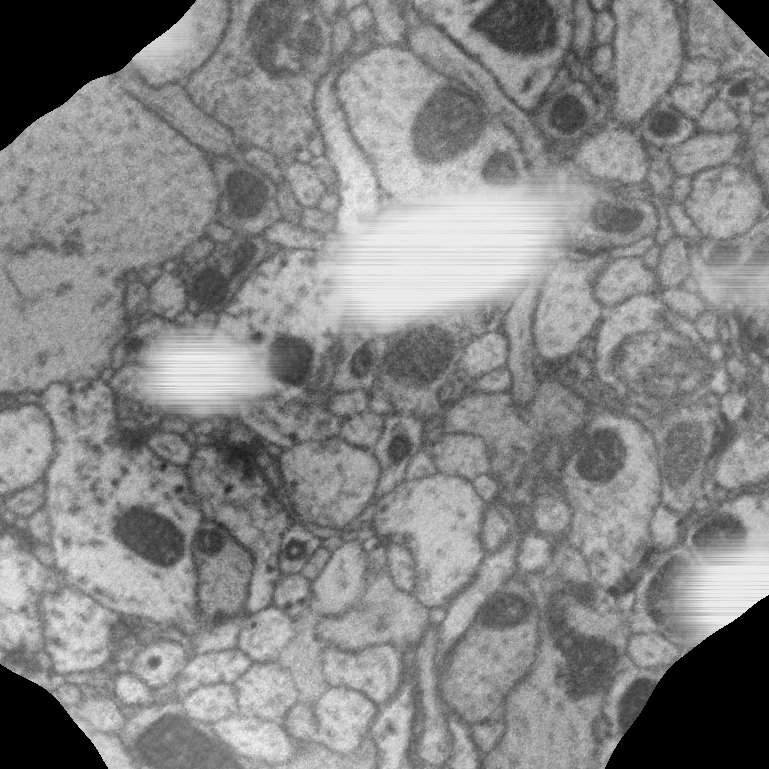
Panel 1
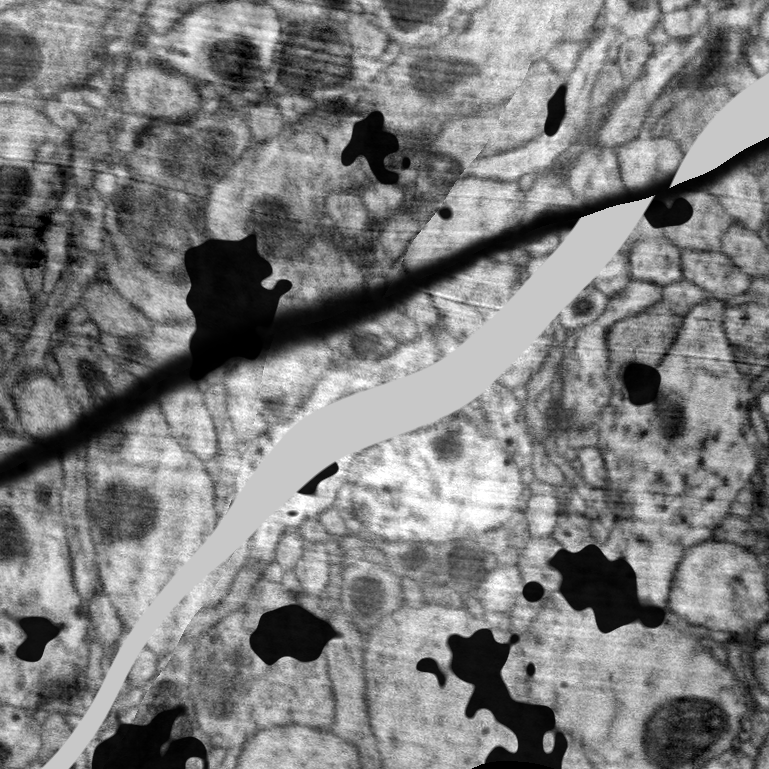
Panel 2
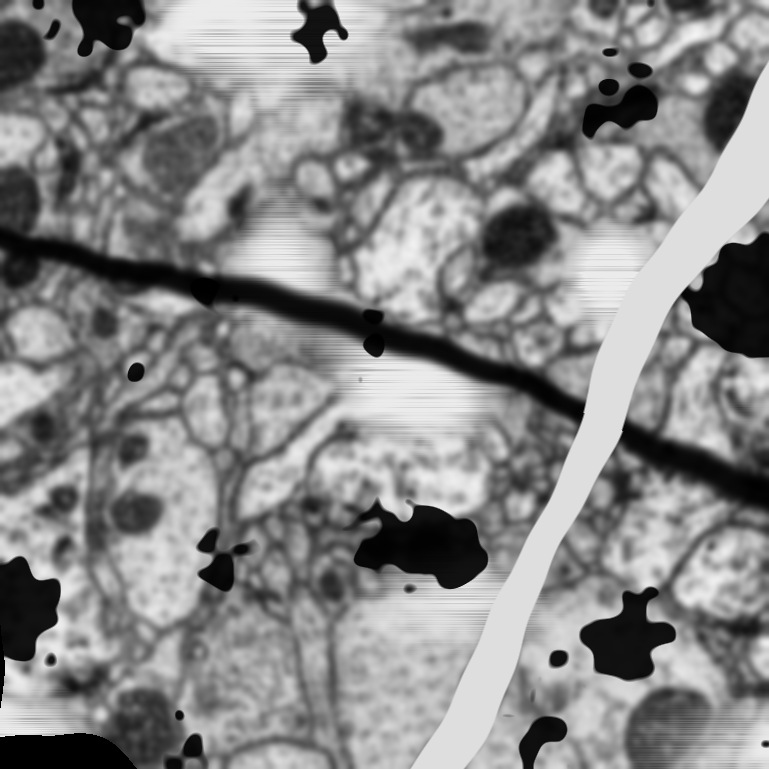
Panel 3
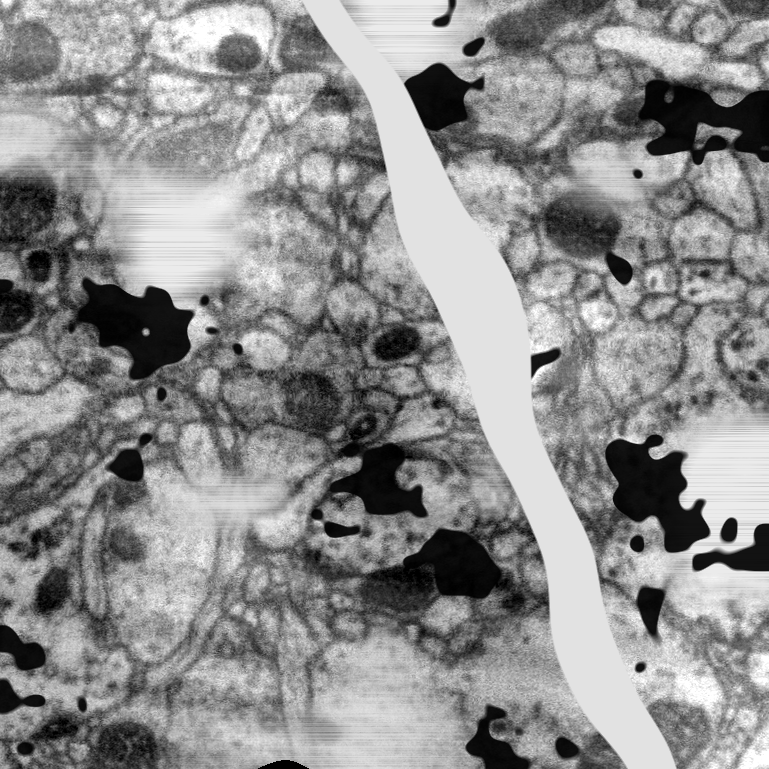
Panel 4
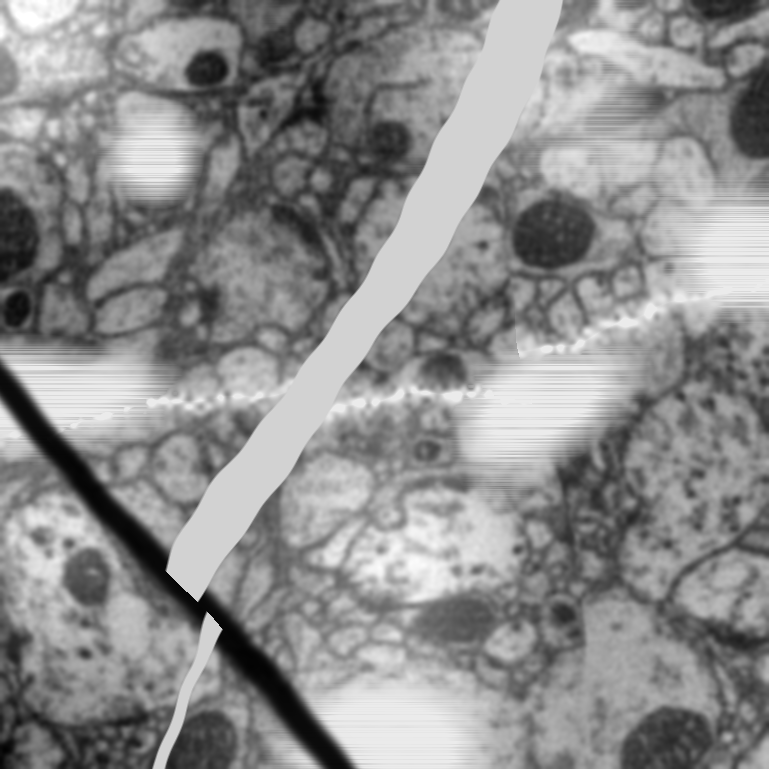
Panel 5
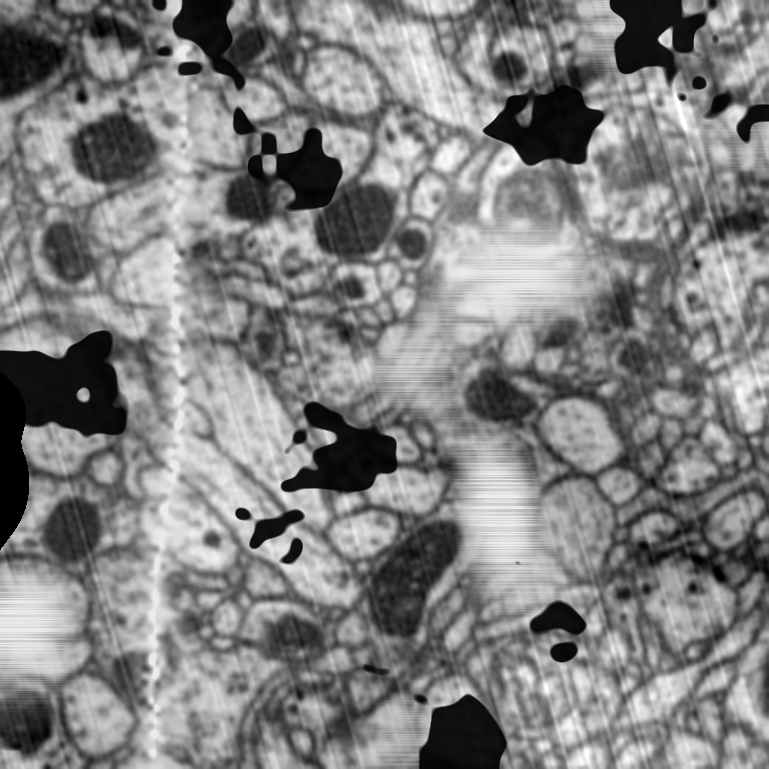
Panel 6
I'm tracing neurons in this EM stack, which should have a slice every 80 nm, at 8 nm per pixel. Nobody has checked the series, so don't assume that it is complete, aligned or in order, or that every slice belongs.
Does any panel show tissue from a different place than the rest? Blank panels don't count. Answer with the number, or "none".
6

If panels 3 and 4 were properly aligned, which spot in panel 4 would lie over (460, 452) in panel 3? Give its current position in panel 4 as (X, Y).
(449, 492)

